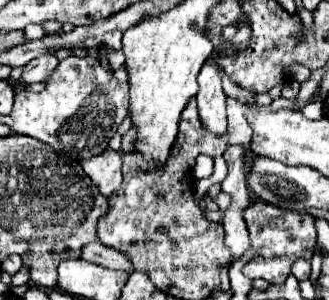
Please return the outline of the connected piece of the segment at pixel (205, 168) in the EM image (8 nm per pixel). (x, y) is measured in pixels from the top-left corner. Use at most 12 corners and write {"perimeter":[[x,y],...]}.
{"perimeter":[[199,156],[193,176],[207,178],[213,172],[213,158]]}

